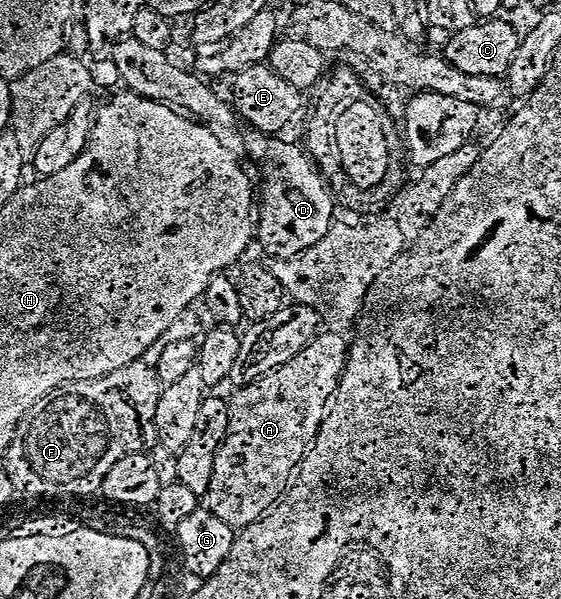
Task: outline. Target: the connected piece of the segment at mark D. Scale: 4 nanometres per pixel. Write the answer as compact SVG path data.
M251 133L247 139L247 151L263 166L261 202L257 207L257 239L258 242L263 242L264 249L268 251L266 254L277 259L292 259L307 249L313 249L313 245L317 245L317 241L329 233L336 218L337 203L323 176L311 162L311 156L302 146L294 147L293 144L286 143L283 137L268 137L262 133Z

